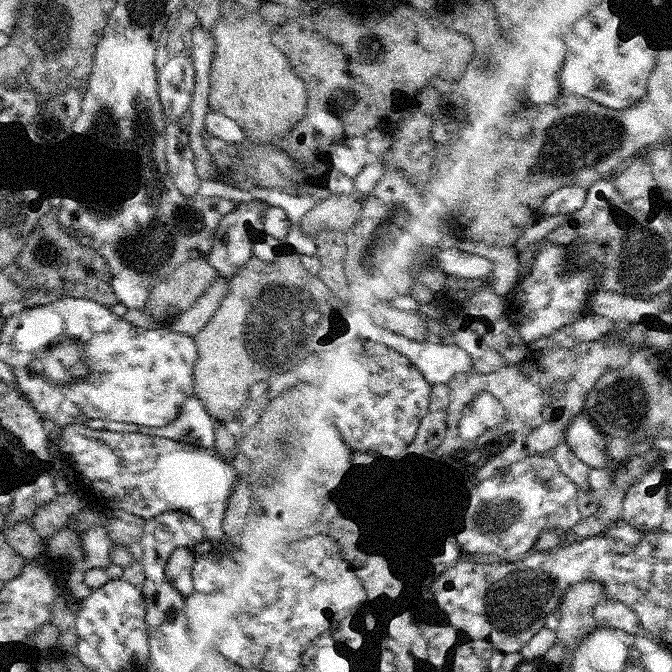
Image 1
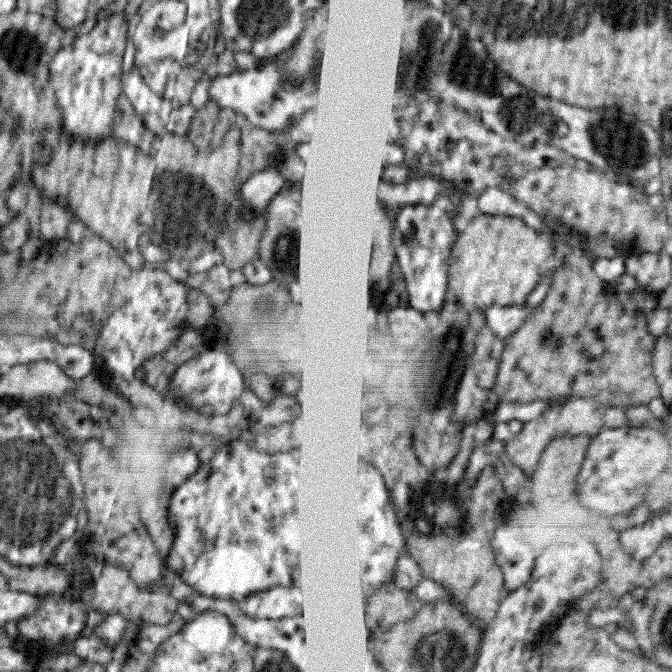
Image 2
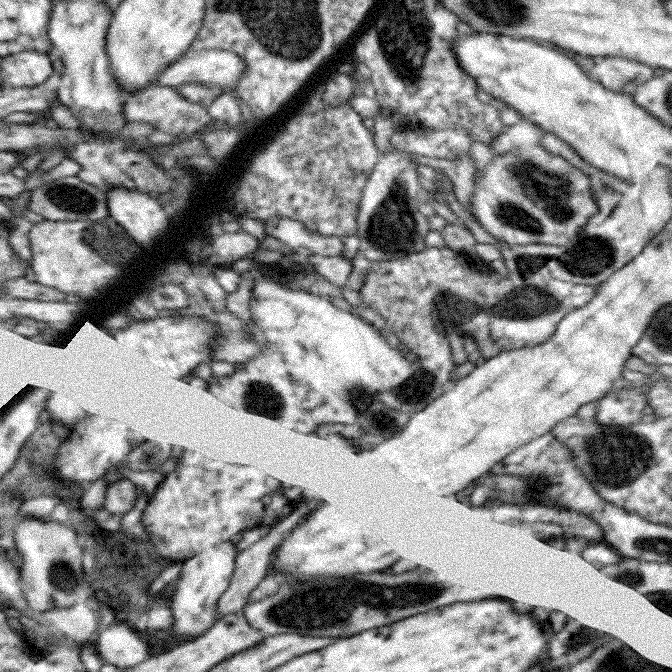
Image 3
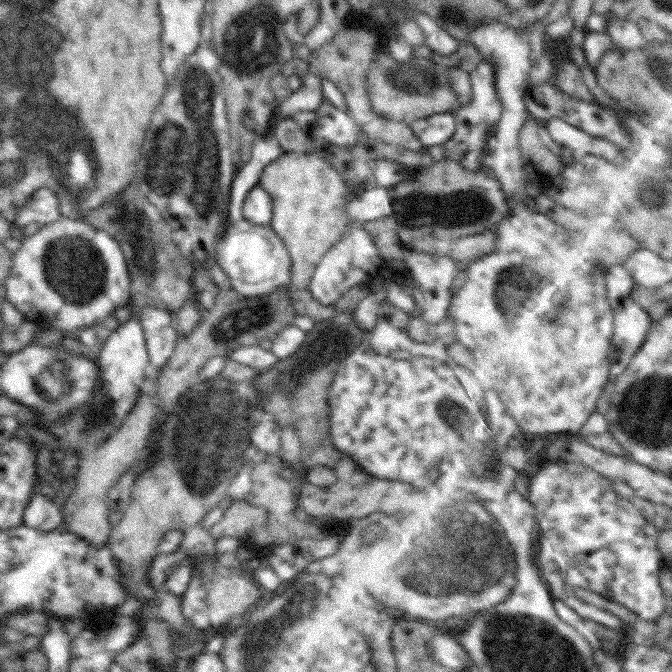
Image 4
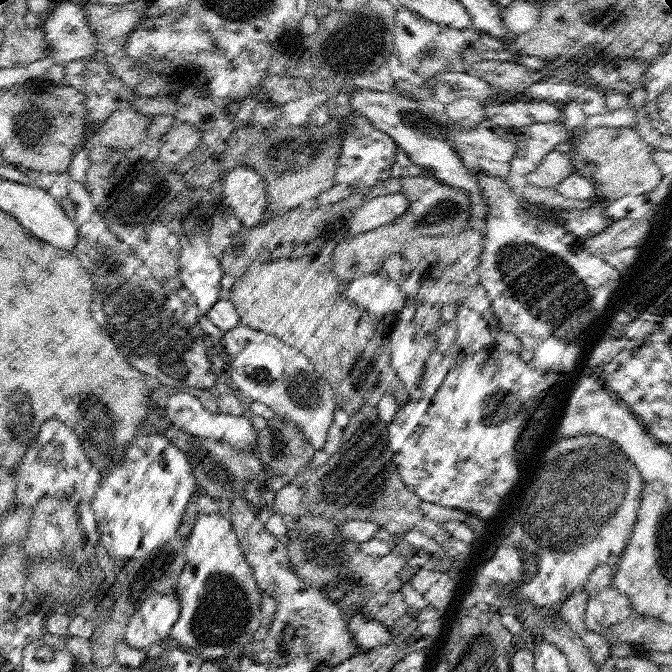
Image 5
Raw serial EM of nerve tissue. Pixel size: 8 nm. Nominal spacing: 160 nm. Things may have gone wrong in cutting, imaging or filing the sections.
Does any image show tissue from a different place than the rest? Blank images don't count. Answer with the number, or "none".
3

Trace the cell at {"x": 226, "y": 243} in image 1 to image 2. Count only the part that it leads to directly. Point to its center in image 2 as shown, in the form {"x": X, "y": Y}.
{"x": 421, "y": 239}

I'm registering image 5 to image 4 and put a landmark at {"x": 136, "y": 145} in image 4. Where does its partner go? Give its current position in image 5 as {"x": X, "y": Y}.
{"x": 105, "y": 345}

